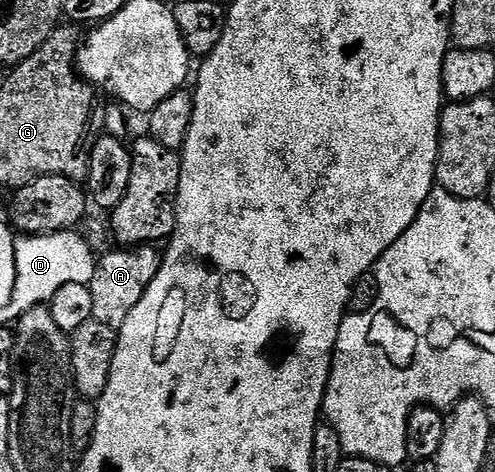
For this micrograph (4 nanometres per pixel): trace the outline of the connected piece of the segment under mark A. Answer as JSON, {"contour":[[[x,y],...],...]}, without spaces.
{"contour":[[[140,244],[134,248],[116,247],[116,252],[107,252],[95,260],[95,268],[90,282],[91,320],[96,324],[104,324],[118,330],[131,318],[133,306],[141,302],[149,282],[155,280],[157,270],[161,266],[161,252],[158,247]]]}

